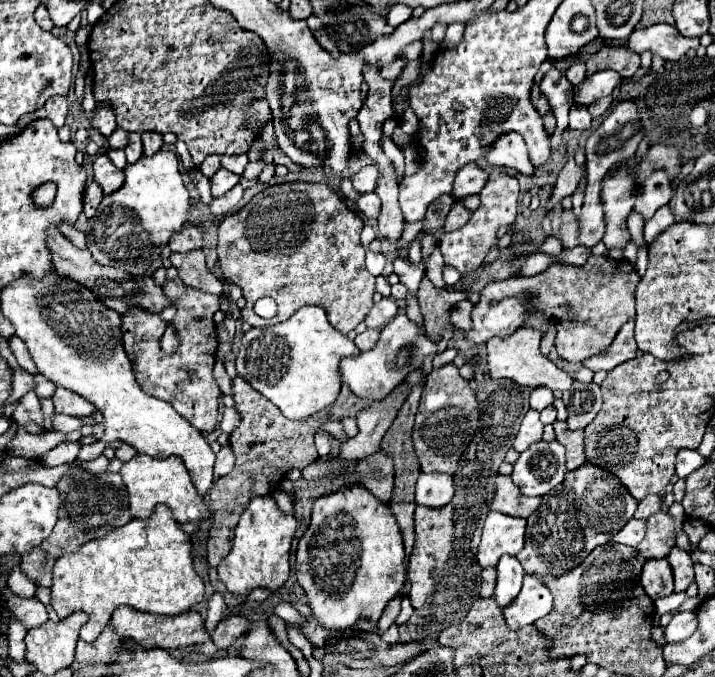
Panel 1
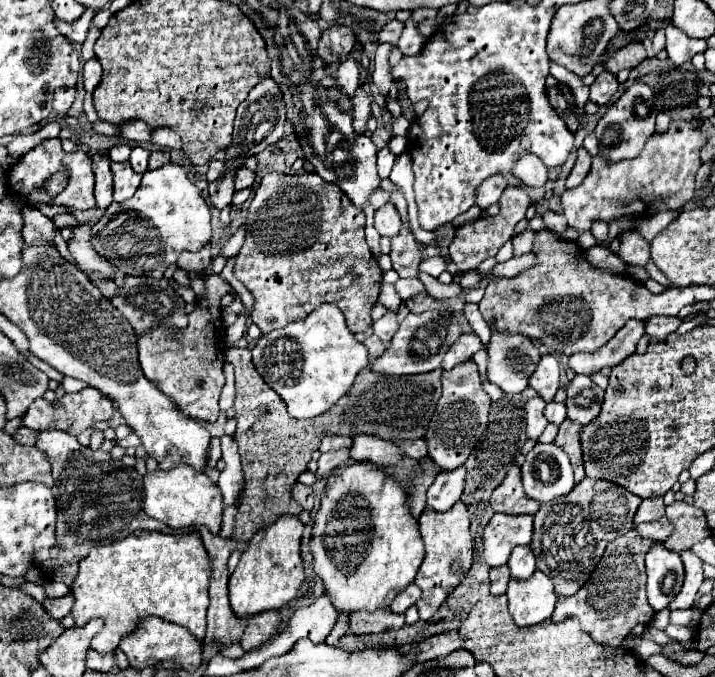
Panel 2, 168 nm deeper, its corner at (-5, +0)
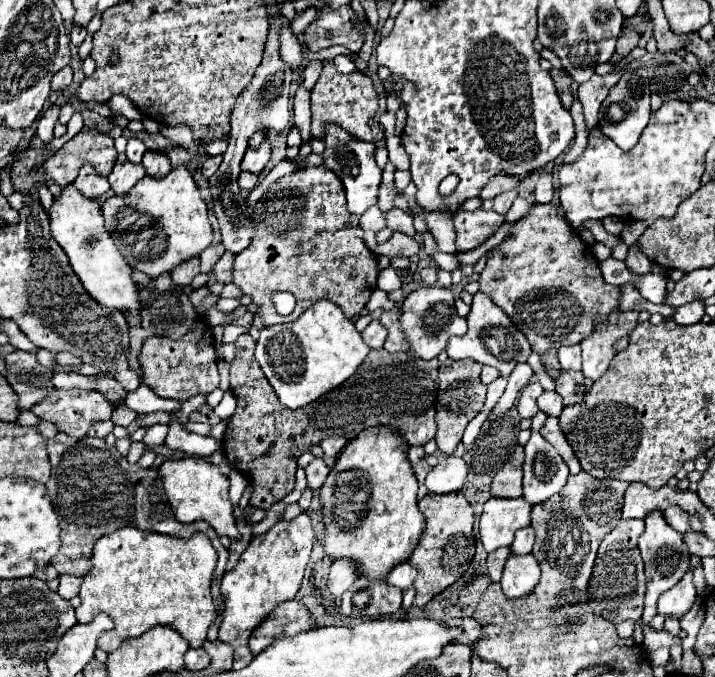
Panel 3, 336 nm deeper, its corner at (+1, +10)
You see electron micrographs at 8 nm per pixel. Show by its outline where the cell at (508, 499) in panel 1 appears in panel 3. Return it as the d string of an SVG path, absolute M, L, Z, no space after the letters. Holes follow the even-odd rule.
M518 446L512 458L496 472L492 480L492 496L500 498L522 496L522 462L524 462L524 448Z

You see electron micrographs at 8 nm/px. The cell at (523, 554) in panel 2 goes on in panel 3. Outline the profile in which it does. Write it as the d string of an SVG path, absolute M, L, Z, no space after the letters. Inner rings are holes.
M528 526L528 528L522 528L516 532L516 540L510 548L514 554L528 554L528 552L532 552L534 540L536 540L536 532L532 526Z

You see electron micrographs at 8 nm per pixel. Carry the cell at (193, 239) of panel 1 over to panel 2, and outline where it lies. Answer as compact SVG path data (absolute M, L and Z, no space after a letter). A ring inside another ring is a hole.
M210 244L202 246L196 252L182 252L178 258L178 266L186 272L200 272L210 266Z

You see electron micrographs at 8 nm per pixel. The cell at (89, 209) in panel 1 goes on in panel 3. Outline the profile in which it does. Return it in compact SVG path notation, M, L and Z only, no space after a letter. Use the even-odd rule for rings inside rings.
M84 126L70 142L66 142L56 154L52 154L52 156L44 162L44 166L42 166L40 170L36 170L34 174L36 174L36 178L38 178L40 182L50 176L50 178L54 178L60 186L68 186L68 184L72 184L72 182L76 180L78 170L80 170L84 164L90 164L90 166L96 168L98 174L108 176L108 174L112 172L112 166L114 166L114 162L116 162L116 156L118 156L118 152L116 152L116 148L114 148L114 140L112 140L108 134L102 134L102 132L98 132L96 128Z

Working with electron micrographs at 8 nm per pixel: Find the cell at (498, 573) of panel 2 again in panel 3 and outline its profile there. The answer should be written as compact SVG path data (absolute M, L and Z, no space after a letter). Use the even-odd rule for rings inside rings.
M500 548L500 550L494 550L488 554L488 574L490 574L492 582L500 582L508 556L510 556L510 548Z

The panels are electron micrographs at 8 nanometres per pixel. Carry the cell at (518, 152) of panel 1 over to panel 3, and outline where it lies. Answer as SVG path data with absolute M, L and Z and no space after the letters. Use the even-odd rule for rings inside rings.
M542 173L540 180L538 180L539 186L535 187L534 196L536 203L546 204L552 202L554 198L554 180L549 173Z

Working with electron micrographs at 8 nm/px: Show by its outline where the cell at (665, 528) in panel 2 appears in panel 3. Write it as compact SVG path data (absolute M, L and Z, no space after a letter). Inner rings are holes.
M670 506L666 508L666 520L670 526L674 526L674 530L686 534L690 530L688 526L688 512L684 512L680 506Z

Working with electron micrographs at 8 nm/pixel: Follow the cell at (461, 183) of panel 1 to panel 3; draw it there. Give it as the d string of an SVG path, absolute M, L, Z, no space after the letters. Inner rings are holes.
M498 174L496 178L490 178L488 186L484 186L484 190L480 192L480 198L496 198L498 194L506 192L506 190L516 190L518 188L518 178L512 178L512 176L504 176L504 174Z

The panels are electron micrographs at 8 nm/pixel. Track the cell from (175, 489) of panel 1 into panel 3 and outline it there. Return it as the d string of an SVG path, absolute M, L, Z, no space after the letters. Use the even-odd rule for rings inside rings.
M186 456L180 460L166 460L160 466L160 476L164 482L168 502L174 510L174 516L180 522L190 524L196 520L206 520L218 532L218 536L228 536L230 540L240 538L234 514L232 514L232 502L228 498L230 482L228 482L228 476L224 476L218 470L218 466L198 456Z

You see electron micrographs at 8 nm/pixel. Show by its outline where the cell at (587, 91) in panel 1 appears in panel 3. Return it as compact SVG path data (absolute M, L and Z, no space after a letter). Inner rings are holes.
M622 72L606 74L606 76L594 74L590 80L580 84L578 100L584 106L584 116L586 116L586 128L588 130L592 130L598 124L598 108L600 108L602 100L606 100L610 88L618 84L620 76L622 76Z

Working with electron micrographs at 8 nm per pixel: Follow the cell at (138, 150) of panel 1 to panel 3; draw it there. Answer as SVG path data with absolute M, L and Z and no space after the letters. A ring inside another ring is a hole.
M128 140L126 156L128 156L128 160L130 160L130 162L134 162L134 164L140 164L140 162L142 162L142 156L144 156L144 152L146 152L146 146L144 146L144 142L140 142L140 140Z

